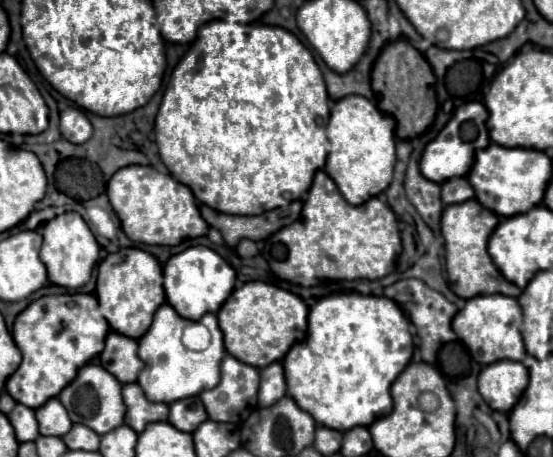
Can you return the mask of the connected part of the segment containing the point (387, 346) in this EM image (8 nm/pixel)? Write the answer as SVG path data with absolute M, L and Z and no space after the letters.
M341 293L319 299L309 311L309 327L305 341L295 343L283 359L287 377L287 395L323 427L335 431L347 431L353 427L369 427L375 419L385 417L393 409L391 385L397 375L409 365L413 353L413 341L409 331L409 319L387 297Z

